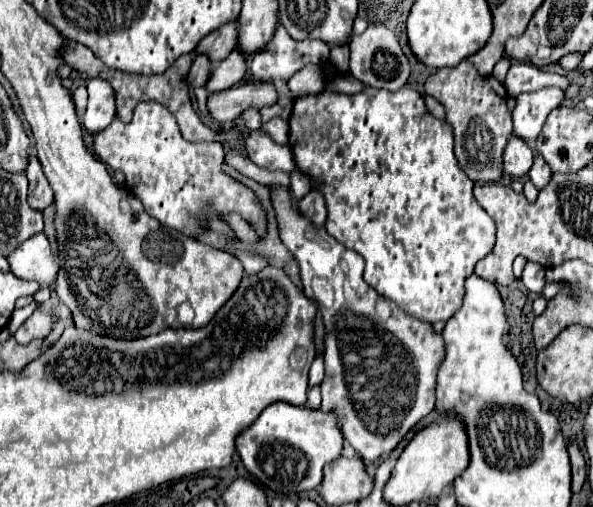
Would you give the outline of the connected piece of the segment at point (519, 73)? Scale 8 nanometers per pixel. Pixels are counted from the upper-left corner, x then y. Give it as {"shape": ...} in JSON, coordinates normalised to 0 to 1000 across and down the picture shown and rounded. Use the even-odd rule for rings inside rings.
{"shape":[[[863,122],[850,170],[857,185],[870,193],[880,181],[901,181],[917,170],[941,170],[944,178],[954,181],[961,174],[961,158],[931,142],[917,142],[904,130],[890,130],[887,122]]]}

